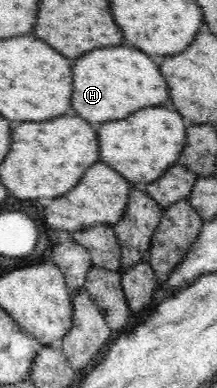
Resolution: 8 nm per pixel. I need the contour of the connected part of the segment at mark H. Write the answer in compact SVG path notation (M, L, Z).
M102 47L88 51L72 67L72 114L94 126L128 115L146 107L171 106L168 82L160 74L155 58L128 47Z

